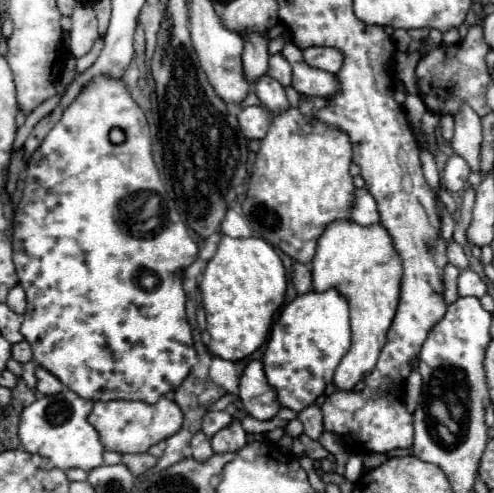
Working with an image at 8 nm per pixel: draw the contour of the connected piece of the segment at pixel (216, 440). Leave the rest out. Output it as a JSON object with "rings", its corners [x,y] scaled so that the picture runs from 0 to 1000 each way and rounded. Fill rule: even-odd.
{"rings":[[[472,852],[464,864],[455,864],[447,876],[439,876],[427,888],[431,917],[480,917],[500,901],[500,880],[488,868],[484,852]]]}

